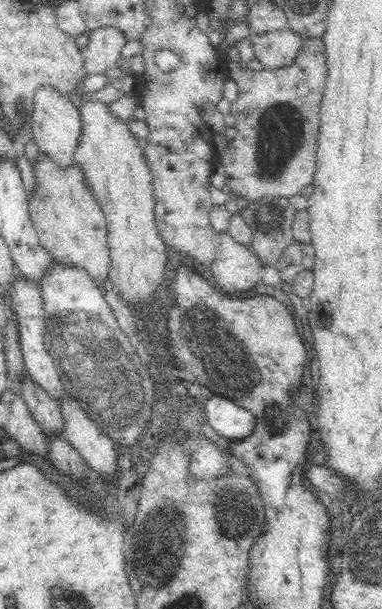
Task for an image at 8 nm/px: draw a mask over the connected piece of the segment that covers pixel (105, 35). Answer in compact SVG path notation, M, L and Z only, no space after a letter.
M114 26L92 30L89 37L89 45L82 54L85 69L90 74L103 73L116 67L123 60L122 49L130 41L122 30Z

